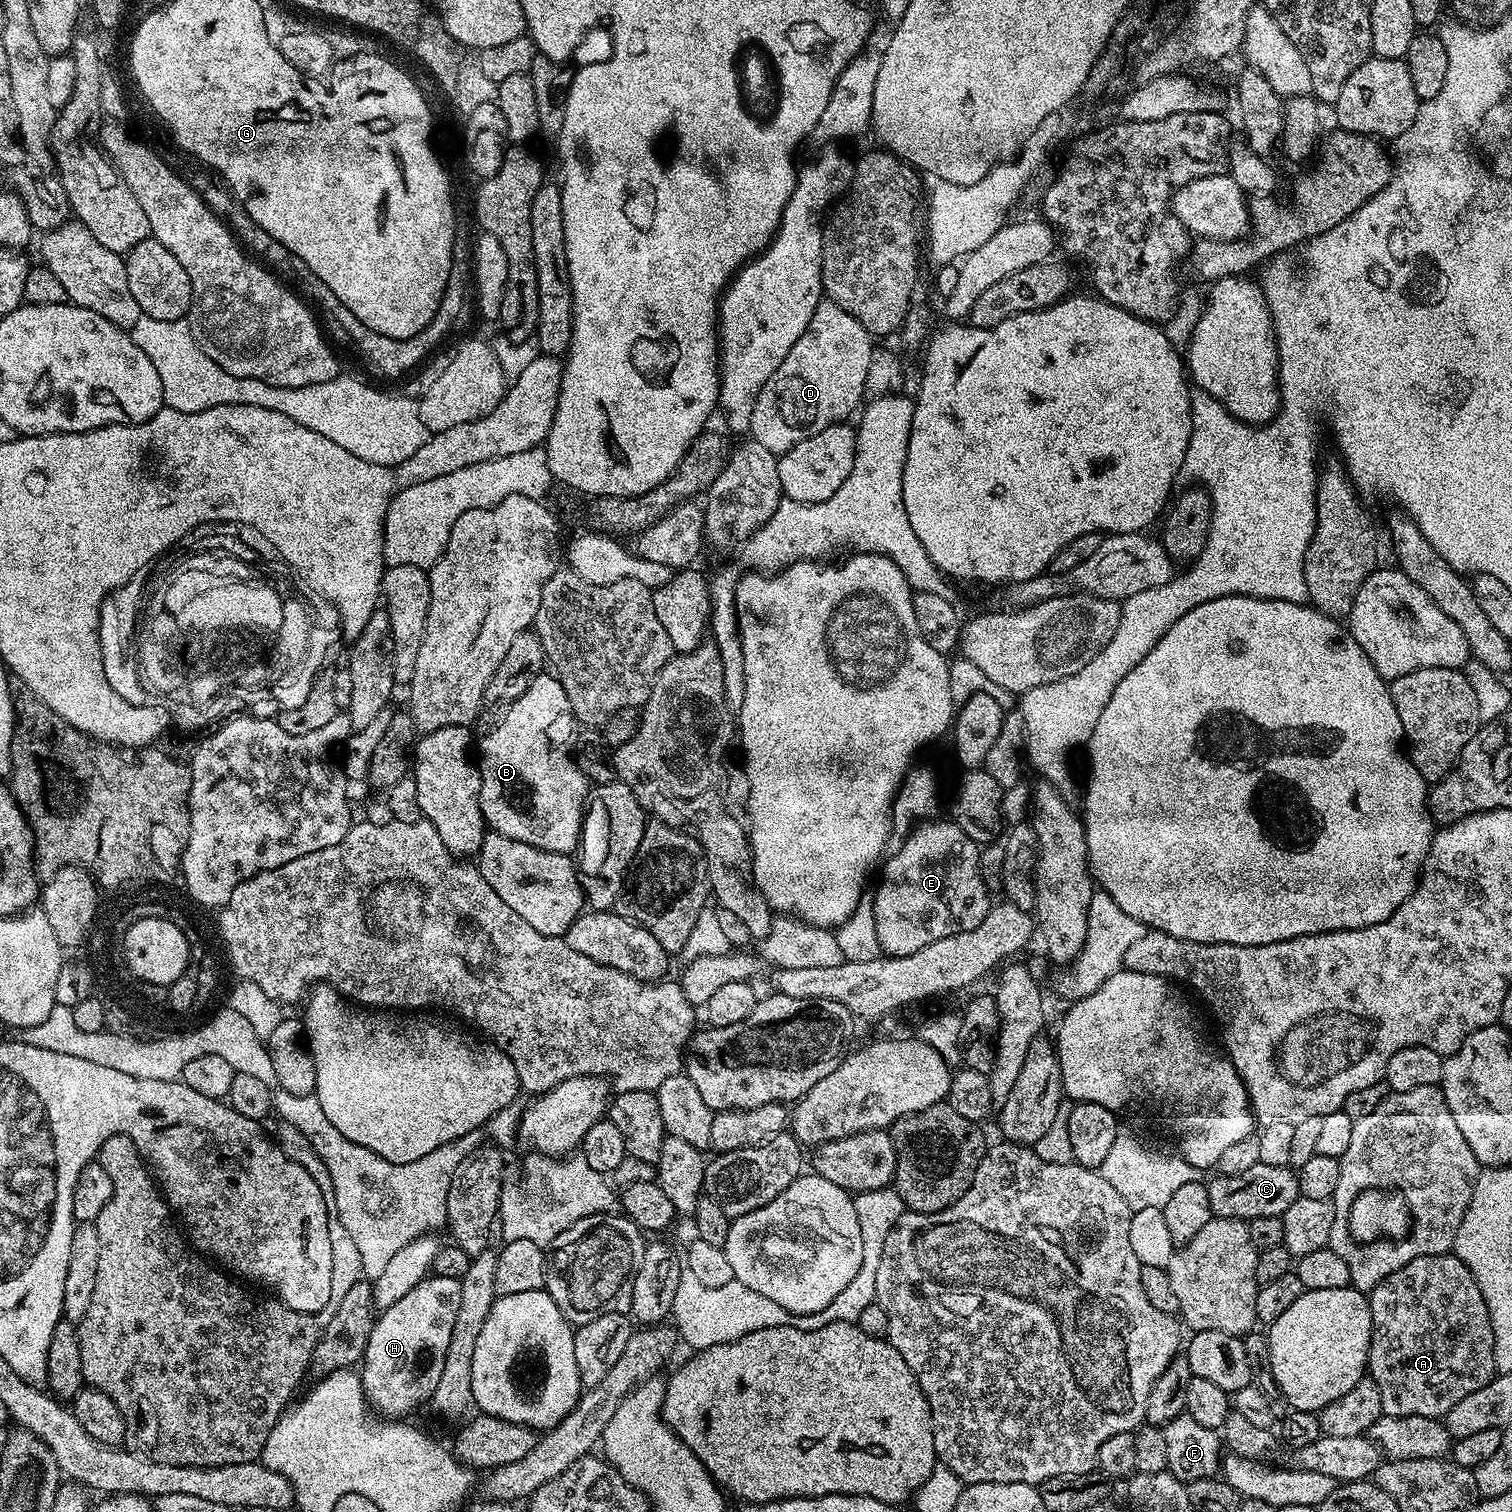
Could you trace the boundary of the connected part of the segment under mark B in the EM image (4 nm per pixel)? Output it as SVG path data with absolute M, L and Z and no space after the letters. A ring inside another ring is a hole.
M541 674L534 678L534 682L530 682L530 686L526 686L526 694L522 694L522 698L518 698L518 702L514 702L514 706L510 706L510 710L506 710L506 714L501 720L495 721L492 733L485 738L484 741L479 741L478 744L478 767L480 769L480 805L482 806L482 814L484 815L484 823L489 829L498 834L506 834L506 838L514 838L518 842L526 842L530 846L538 846L538 850L550 850L551 852L557 852L563 856L575 853L580 846L580 827L584 824L584 809L586 807L586 801L588 793L590 791L590 781L582 774L582 770L576 765L576 757L574 755L574 749L578 744L578 721L576 715L570 710L570 698L566 698L566 690L562 690L562 686L556 681L555 675Z

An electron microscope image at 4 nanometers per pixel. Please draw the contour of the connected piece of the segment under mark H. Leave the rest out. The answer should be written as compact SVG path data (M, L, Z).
M432 1274L422 1282L418 1282L418 1286L410 1290L410 1294L398 1298L394 1306L383 1309L377 1315L358 1371L364 1387L364 1397L381 1417L404 1418L407 1417L404 1415L411 1408L418 1407L423 1400L424 1403L431 1401L434 1386L438 1386L438 1377L442 1374L442 1365L446 1359L446 1346L450 1346L450 1330L454 1330L454 1318L458 1315L458 1301L461 1298L462 1290L459 1280Z

